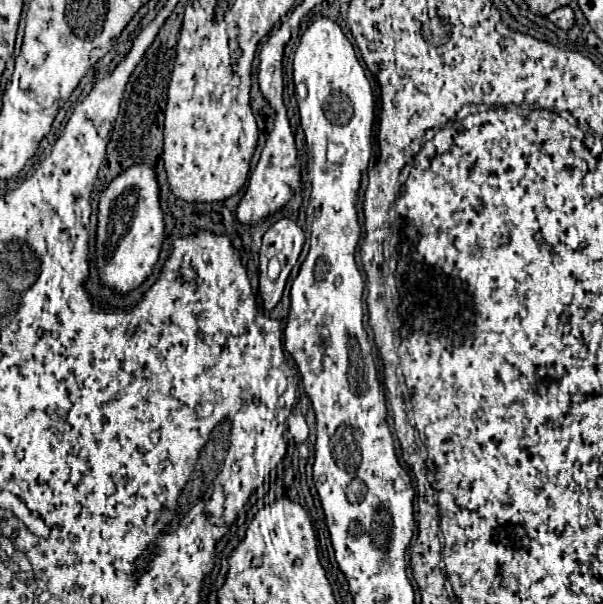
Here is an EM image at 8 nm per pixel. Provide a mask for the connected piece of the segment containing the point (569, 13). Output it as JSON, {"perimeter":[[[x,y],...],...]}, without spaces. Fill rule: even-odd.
{"perimeter":[[[558,7],[548,15],[548,19],[560,29],[570,29],[574,25],[574,11],[570,7]]]}

